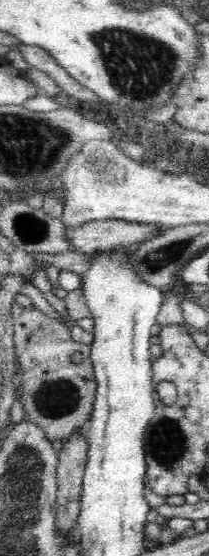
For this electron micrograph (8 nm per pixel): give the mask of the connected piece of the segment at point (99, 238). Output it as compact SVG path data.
M99 220L67 228L66 235L73 251L91 256L97 251L111 251L136 242L159 237L160 224L129 223L125 220Z

